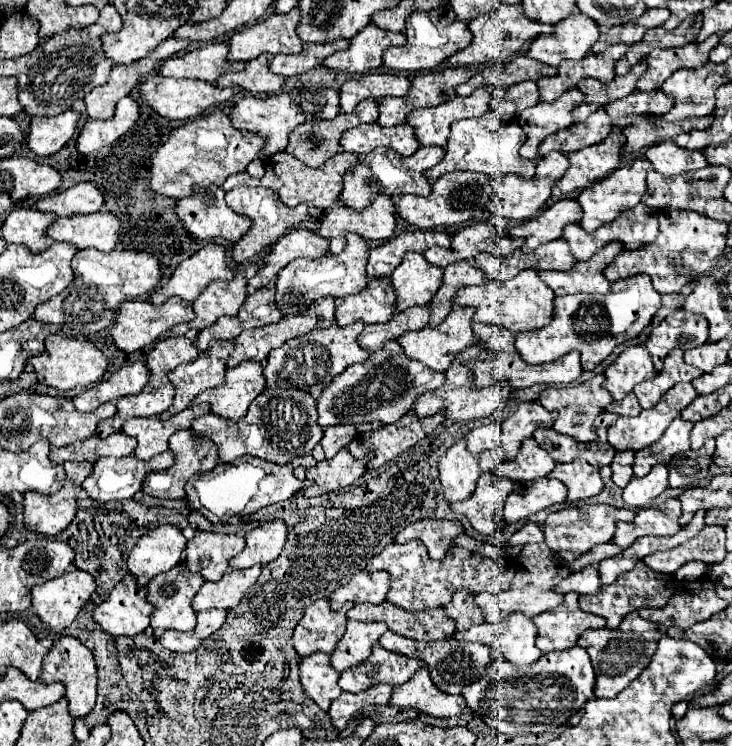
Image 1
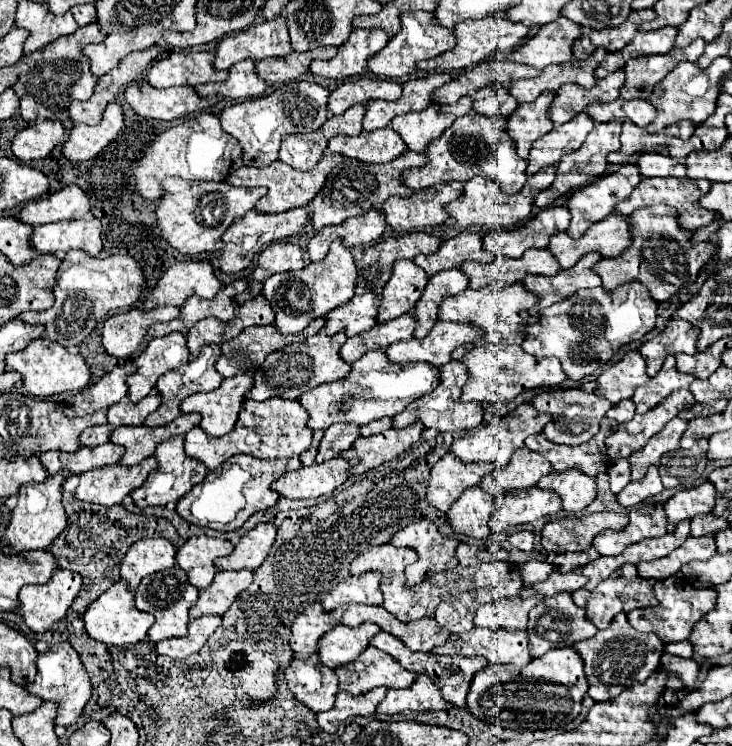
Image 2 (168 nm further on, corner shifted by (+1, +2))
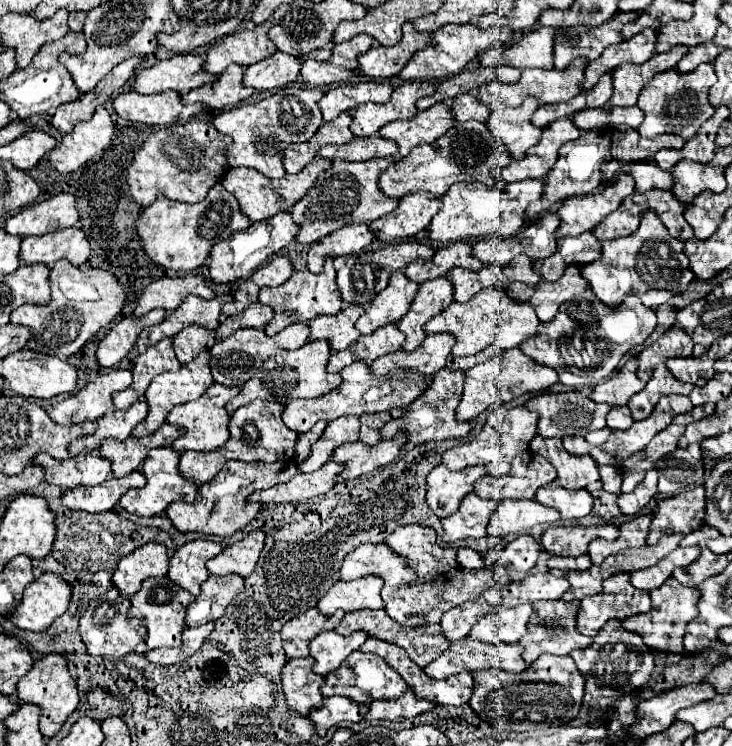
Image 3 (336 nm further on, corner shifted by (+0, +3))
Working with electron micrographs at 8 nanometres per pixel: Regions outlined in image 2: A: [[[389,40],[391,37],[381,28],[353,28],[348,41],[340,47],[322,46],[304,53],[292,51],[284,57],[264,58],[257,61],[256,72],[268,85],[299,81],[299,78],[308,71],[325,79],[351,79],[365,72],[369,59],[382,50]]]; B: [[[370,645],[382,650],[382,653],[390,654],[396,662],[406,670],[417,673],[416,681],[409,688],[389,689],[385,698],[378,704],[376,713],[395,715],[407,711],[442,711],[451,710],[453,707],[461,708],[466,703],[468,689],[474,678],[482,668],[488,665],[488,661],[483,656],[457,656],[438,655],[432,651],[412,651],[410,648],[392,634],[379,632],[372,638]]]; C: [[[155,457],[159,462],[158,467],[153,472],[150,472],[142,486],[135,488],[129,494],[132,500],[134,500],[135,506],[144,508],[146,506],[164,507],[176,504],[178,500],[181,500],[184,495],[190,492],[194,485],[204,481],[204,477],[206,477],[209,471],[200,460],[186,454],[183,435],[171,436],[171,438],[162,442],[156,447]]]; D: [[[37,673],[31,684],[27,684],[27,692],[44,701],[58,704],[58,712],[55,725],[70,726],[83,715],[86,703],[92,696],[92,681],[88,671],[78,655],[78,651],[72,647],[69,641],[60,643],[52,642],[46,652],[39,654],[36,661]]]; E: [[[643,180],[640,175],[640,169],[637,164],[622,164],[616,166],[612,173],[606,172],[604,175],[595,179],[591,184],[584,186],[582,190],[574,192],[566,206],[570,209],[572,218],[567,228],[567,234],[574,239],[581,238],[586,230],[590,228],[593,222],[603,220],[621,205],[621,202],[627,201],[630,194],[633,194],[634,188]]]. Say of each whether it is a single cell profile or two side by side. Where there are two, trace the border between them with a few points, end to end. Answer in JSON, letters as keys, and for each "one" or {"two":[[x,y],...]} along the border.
{"A":{"two":[[338,47],[332,57],[328,59],[315,59],[309,65],[309,70]]},"B":{"two":[[417,673],[425,673],[438,688],[441,696],[453,706]]},"C":"one","D":"one","E":"one"}

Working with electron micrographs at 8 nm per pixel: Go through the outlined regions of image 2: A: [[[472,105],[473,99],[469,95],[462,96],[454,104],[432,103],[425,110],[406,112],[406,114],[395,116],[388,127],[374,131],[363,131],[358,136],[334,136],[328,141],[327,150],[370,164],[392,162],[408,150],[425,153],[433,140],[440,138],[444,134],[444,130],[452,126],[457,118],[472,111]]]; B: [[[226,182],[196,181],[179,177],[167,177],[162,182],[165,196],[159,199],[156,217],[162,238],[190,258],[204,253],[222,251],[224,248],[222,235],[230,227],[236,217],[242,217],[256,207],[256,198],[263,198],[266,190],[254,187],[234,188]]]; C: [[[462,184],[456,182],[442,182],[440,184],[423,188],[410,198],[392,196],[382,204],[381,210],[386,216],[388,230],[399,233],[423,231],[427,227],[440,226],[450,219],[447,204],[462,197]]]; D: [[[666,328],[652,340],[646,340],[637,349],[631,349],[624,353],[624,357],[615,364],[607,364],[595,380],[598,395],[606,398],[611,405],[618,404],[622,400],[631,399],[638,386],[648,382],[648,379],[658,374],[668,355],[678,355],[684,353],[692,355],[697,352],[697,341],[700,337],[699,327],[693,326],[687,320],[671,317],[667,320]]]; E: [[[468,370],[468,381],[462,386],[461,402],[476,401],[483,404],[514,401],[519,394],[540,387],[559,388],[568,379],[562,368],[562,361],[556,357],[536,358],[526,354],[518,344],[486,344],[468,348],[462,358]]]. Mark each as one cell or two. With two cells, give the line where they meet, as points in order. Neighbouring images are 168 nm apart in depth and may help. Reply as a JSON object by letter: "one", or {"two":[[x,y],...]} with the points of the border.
{"A":{"two":[[389,124],[402,138],[408,149]]},"B":"one","C":"one","D":{"two":[[637,348],[637,352],[645,362],[645,372],[650,377]]},"E":"one"}

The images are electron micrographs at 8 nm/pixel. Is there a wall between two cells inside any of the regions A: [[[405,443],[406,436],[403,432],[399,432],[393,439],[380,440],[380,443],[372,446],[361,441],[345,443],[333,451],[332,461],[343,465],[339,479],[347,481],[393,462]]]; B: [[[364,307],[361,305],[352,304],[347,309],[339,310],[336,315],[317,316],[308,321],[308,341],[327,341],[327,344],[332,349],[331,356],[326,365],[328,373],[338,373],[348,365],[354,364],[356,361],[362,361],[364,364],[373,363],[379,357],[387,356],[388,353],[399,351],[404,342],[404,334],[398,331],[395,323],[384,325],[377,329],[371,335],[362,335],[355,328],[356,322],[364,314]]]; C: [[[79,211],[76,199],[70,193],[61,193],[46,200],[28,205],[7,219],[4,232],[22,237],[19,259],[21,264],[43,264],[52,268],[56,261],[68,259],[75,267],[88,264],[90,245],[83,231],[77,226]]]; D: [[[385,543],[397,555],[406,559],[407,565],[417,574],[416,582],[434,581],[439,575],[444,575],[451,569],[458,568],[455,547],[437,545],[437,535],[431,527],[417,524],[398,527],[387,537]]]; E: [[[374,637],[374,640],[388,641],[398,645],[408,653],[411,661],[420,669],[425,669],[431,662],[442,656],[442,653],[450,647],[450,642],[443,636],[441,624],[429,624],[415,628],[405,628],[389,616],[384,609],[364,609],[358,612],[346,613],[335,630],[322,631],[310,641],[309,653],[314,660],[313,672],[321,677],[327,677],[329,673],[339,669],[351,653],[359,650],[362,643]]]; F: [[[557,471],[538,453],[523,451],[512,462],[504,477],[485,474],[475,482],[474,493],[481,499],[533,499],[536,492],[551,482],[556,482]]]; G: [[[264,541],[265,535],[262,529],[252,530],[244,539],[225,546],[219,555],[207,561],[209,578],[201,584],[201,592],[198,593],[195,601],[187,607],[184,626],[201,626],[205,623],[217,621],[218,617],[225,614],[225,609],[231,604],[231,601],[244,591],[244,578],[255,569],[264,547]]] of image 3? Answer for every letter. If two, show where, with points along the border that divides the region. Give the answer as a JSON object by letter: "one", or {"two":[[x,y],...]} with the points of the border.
{"A":"one","B":{"two":[[359,335],[353,343],[343,350],[332,352]]},"C":{"two":[[76,225],[48,232],[45,235],[29,235],[22,238]]},"D":"one","E":{"two":[[334,630],[343,635],[348,635],[355,631],[363,631],[368,636]]},"F":"one","G":{"two":[[209,574],[222,576],[234,573],[244,577]]}}

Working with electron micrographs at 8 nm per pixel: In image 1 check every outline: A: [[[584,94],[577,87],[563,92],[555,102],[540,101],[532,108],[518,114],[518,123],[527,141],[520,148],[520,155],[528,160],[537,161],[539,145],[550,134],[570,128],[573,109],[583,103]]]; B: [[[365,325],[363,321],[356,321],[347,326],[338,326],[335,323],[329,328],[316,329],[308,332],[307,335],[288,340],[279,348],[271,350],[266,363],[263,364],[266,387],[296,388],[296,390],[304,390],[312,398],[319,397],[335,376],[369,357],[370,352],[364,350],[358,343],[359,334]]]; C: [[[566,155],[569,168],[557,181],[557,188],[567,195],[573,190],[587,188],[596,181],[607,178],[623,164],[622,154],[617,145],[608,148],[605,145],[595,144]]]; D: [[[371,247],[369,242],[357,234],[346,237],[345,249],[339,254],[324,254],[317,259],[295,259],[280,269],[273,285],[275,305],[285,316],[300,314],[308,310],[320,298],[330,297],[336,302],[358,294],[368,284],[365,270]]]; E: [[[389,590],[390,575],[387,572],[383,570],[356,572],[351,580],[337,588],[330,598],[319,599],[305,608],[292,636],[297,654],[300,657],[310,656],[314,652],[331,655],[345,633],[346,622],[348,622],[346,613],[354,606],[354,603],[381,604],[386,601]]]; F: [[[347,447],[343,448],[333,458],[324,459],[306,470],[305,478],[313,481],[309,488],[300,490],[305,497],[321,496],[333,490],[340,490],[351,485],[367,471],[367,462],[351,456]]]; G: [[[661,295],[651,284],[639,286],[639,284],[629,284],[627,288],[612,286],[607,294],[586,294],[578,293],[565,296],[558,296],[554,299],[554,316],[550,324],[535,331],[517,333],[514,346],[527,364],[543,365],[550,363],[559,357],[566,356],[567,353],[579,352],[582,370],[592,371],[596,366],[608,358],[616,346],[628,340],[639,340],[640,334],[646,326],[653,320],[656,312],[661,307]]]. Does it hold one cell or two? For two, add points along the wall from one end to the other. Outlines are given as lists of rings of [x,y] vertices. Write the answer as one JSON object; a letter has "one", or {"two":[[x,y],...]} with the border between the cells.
{"A":"one","B":"one","C":"one","D":"one","E":{"two":[[328,598],[329,606],[333,610],[338,609],[348,600],[354,602]]},"F":"one","G":"one"}

